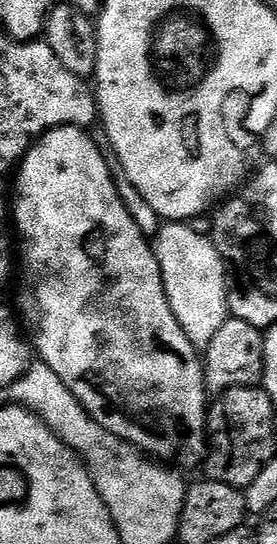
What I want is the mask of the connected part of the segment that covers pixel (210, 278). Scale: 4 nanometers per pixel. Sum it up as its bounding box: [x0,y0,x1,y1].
[153,223,229,347]

